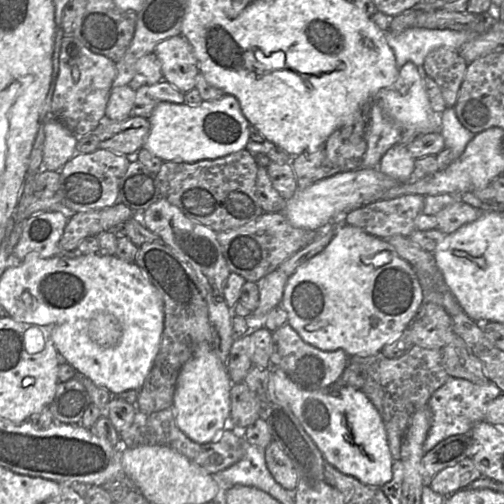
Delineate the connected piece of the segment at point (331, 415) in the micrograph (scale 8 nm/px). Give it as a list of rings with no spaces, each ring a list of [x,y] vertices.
[[[270,366],[268,370],[267,390],[270,403],[285,405],[291,409],[332,466],[369,486],[382,487],[392,479],[394,459],[383,419],[362,390],[347,385],[339,390],[305,390],[293,382],[280,367]]]

